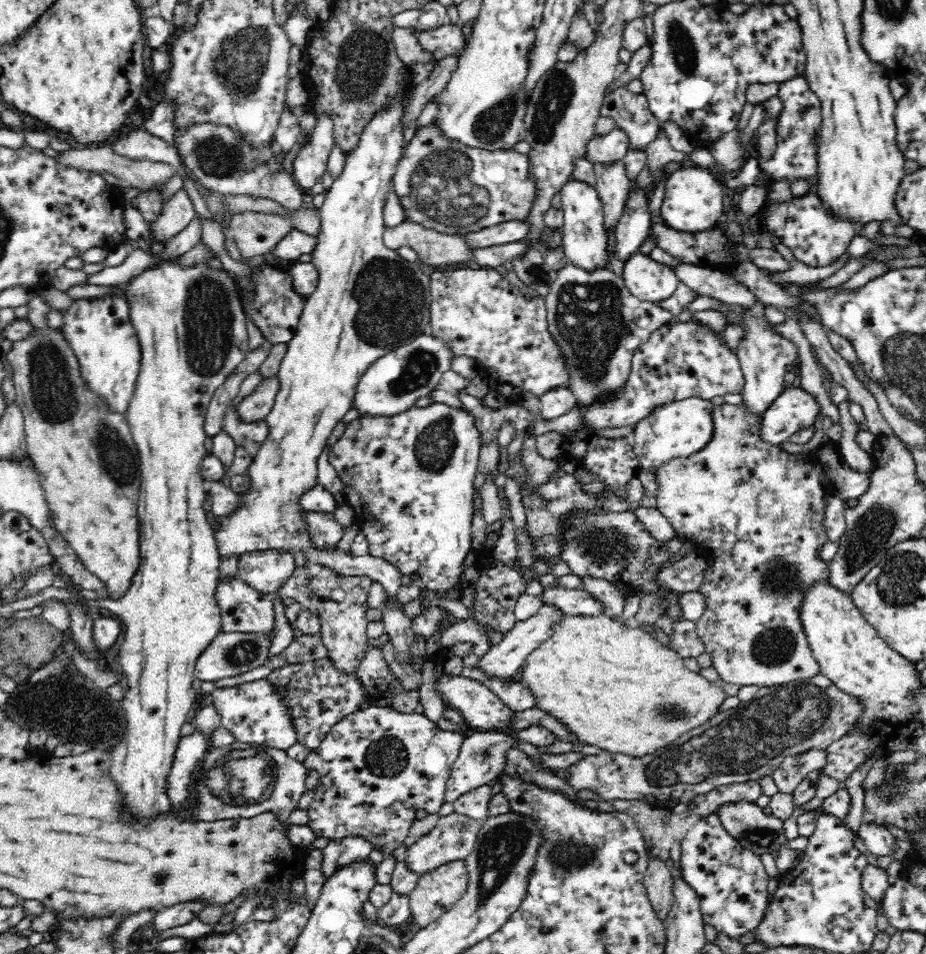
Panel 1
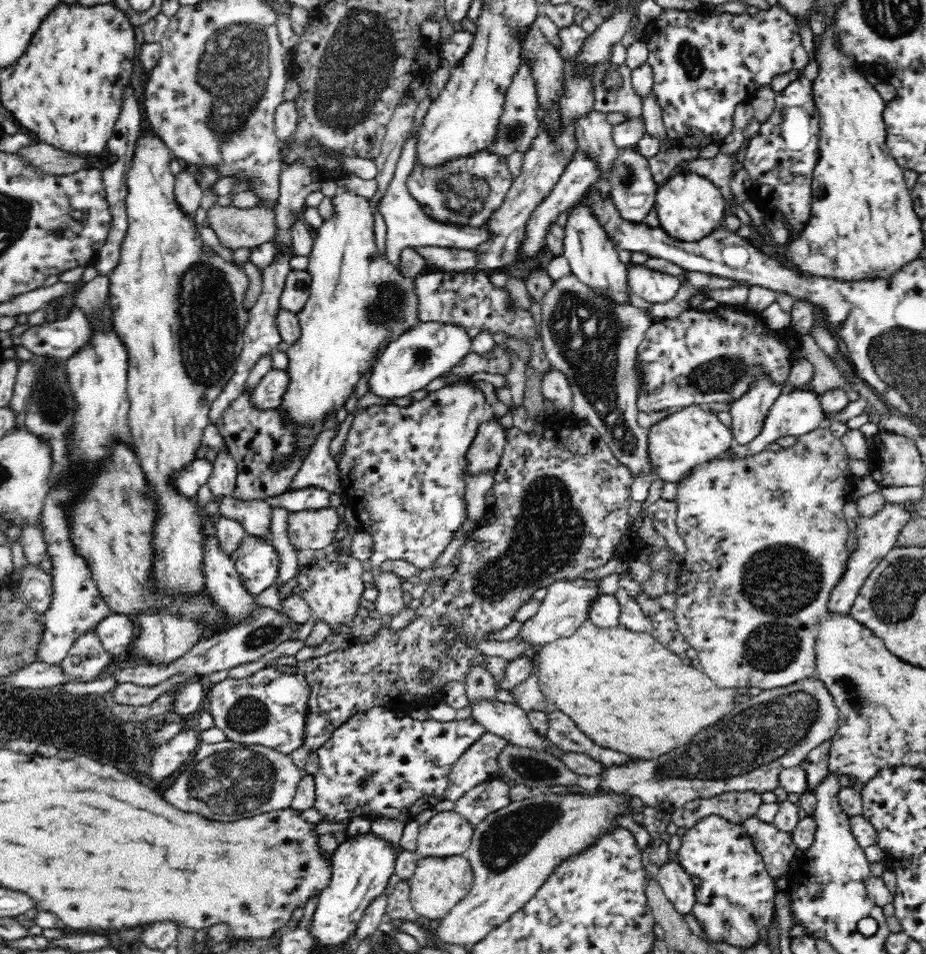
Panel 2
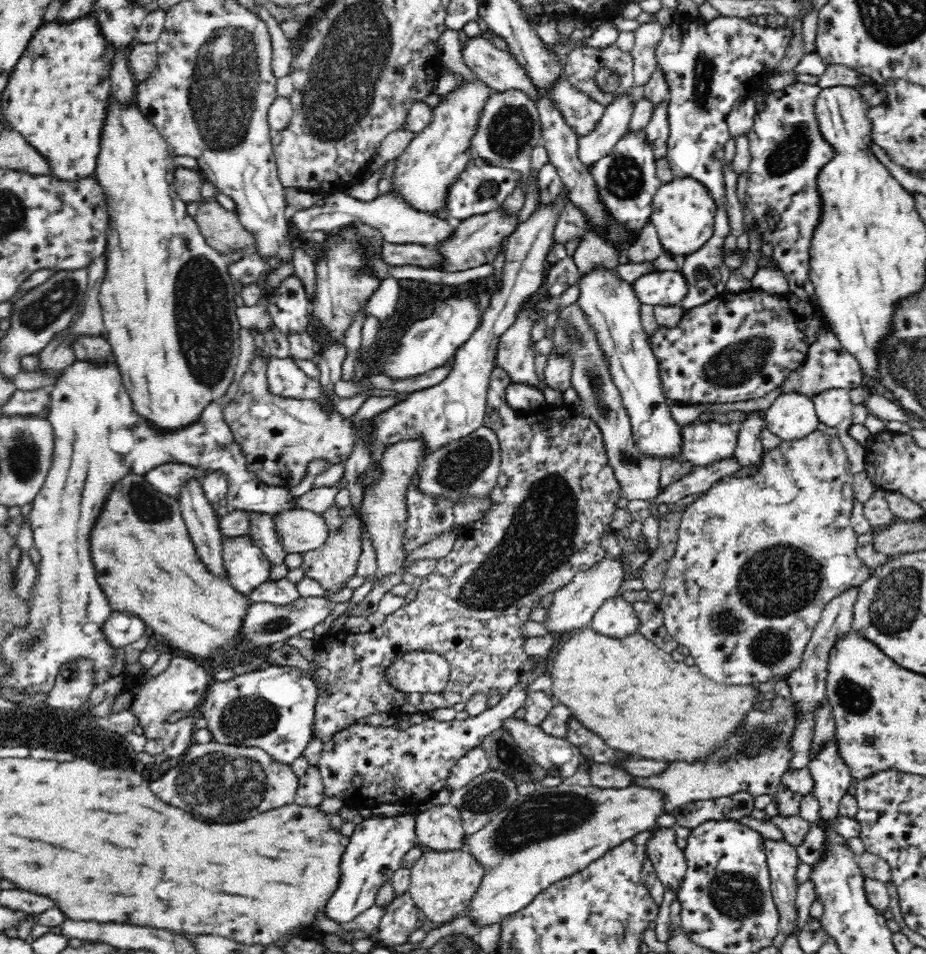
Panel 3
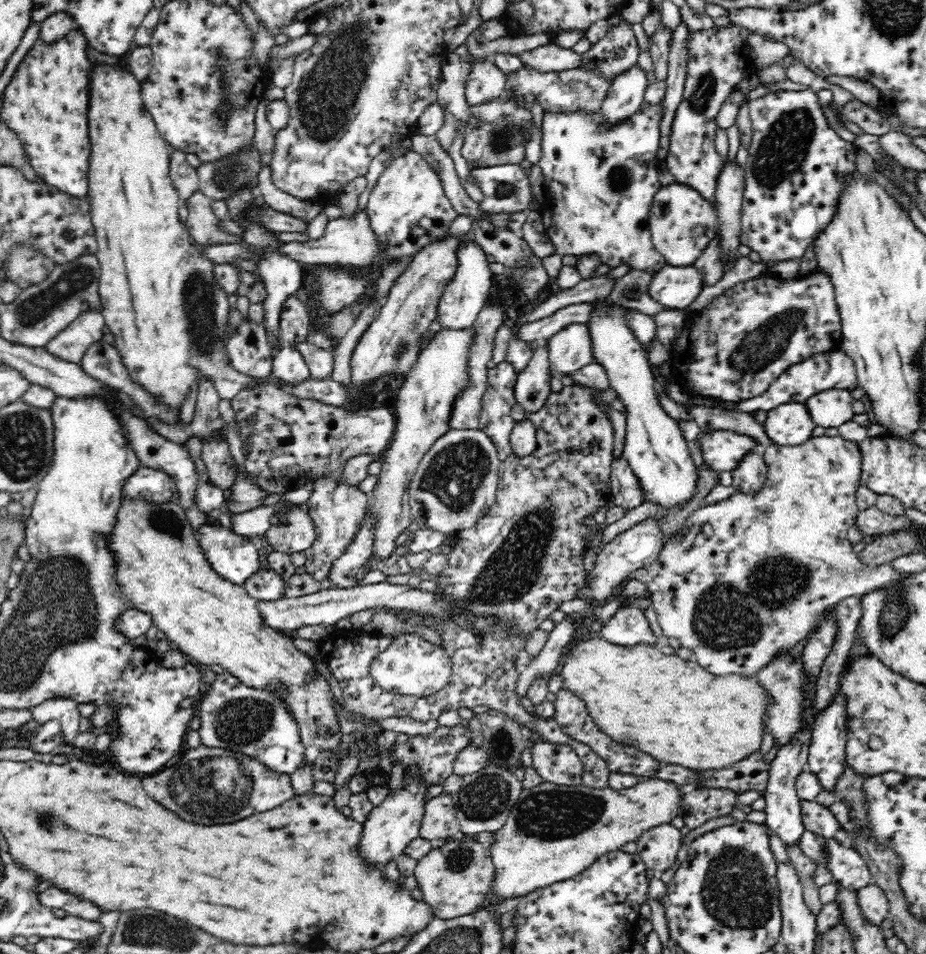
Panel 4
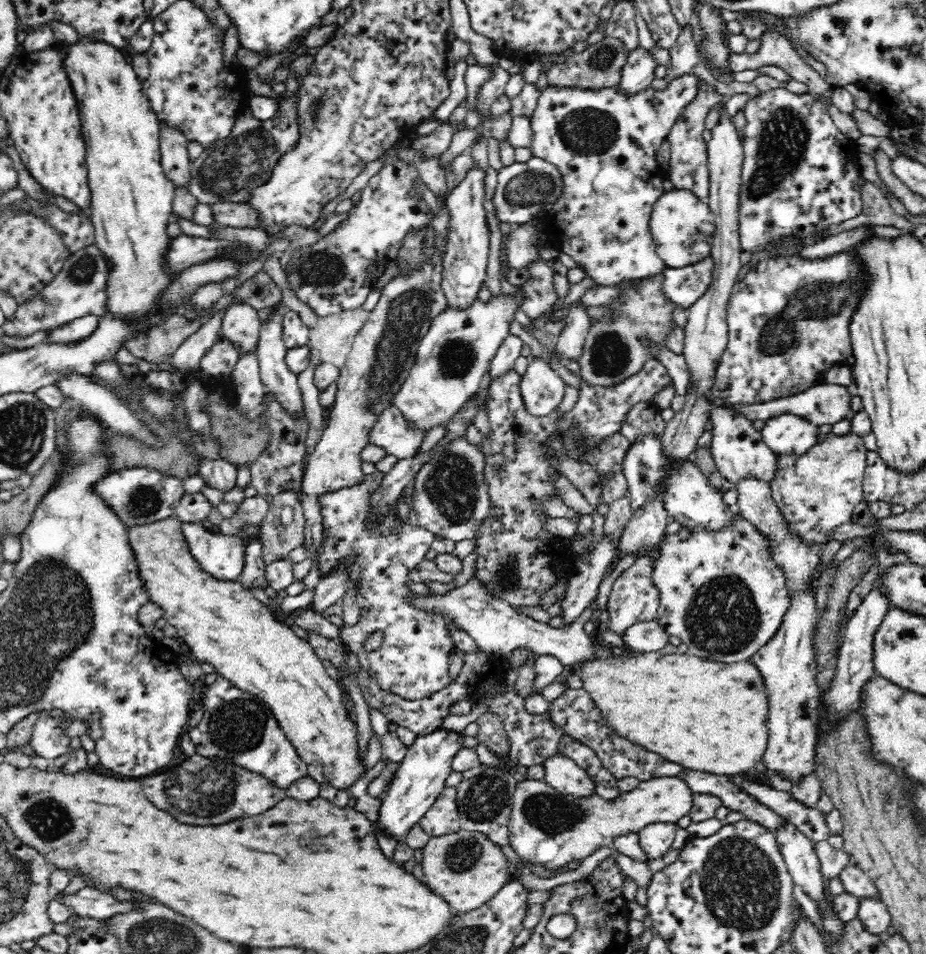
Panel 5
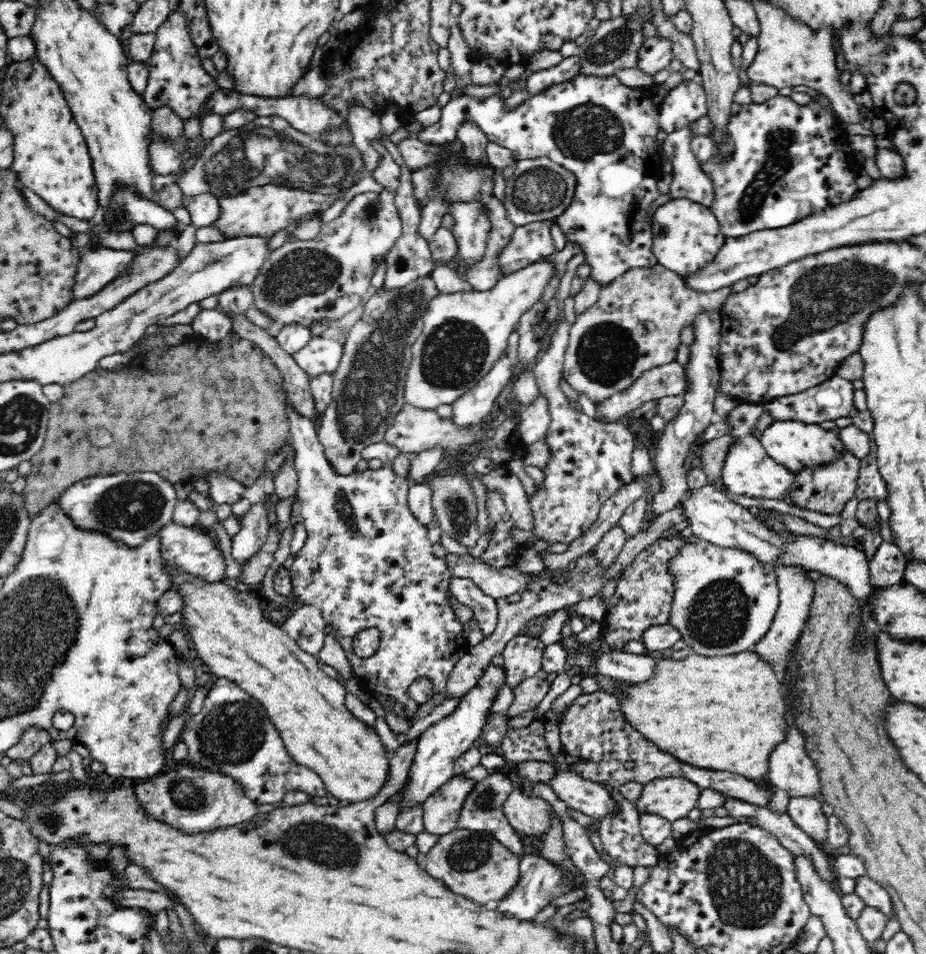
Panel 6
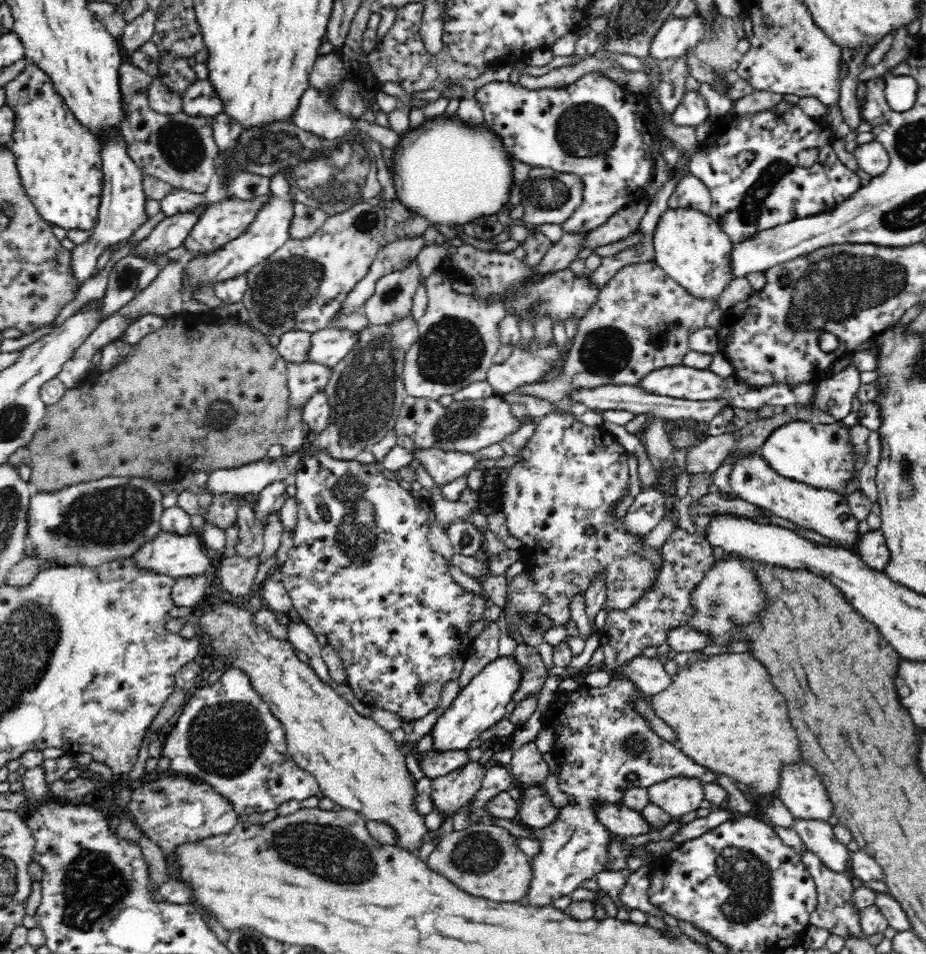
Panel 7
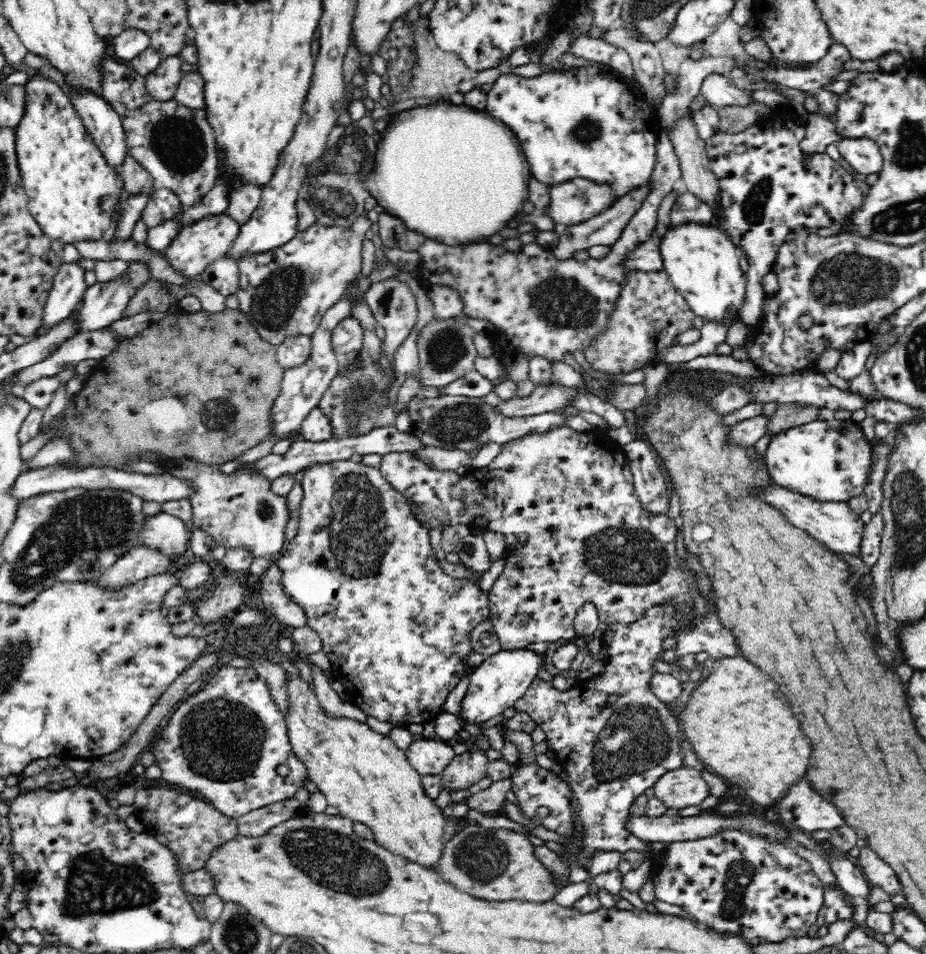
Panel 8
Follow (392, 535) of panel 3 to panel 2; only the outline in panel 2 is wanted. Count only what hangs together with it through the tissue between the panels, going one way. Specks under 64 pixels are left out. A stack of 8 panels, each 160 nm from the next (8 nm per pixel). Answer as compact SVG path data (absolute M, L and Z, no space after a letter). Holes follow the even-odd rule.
M389 572L380 574L379 579L376 580L374 585L378 590L378 596L374 600L374 606L381 616L392 619L404 610L406 603L402 598L404 591L402 591L400 584L402 584L400 578Z

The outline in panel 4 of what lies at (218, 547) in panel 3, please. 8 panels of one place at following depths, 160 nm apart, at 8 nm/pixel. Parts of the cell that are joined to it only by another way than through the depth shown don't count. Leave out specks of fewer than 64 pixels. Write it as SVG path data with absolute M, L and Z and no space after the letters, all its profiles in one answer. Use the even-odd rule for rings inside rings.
M124 413L123 418L124 425L126 425L126 438L130 443L130 447L138 453L141 466L163 470L174 479L176 483L175 500L185 512L185 518L188 519L193 533L199 538L202 536L200 530L210 524L211 520L208 513L198 507L196 488L198 488L198 483L202 478L201 475L198 475L198 470L196 470L194 461L192 461L186 447L174 444L174 442L158 436L141 418L136 418L129 413Z

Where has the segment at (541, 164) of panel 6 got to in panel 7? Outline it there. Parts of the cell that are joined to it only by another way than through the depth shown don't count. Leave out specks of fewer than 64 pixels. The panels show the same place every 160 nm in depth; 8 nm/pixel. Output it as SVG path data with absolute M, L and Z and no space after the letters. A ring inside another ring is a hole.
M530 167L529 178L522 184L522 222L526 226L562 224L570 218L582 200L583 182L578 175L561 173L548 167Z

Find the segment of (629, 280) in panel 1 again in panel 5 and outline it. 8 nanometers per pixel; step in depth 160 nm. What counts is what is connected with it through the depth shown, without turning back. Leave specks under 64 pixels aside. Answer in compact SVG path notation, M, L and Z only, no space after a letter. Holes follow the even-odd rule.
M712 259L681 268L667 267L661 272L661 294L675 306L690 308L706 292L712 282Z

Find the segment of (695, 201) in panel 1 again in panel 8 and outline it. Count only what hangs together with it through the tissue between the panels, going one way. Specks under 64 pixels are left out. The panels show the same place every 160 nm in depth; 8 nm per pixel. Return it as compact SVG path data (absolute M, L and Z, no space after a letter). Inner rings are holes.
M671 223L660 239L663 270L679 294L692 307L697 316L706 320L736 317L746 294L746 273L742 272L736 246L714 223Z

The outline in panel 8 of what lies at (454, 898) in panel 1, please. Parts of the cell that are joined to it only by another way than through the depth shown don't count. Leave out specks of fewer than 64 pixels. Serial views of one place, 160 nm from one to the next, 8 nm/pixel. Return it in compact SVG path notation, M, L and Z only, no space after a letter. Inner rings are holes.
M467 825L444 844L444 850L433 868L458 890L484 900L541 903L554 900L557 893L549 870L534 855L533 844L512 829Z

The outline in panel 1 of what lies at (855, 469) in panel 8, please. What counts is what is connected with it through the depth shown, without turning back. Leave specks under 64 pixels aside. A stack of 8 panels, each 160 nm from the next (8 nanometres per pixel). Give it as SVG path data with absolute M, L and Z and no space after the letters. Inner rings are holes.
M798 387L784 389L763 412L763 439L780 445L791 434L814 424L820 412L816 397Z

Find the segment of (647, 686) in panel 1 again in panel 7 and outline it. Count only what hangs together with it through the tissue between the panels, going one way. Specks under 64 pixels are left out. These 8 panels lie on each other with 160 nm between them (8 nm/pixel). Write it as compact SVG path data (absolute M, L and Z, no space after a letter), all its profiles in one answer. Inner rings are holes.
M726 652L724 654L708 655L704 657L702 654L694 655L688 662L684 663L684 666L678 667L678 672L671 676L670 682L667 687L664 687L657 693L645 696L649 707L652 708L656 718L660 718L666 726L672 728L672 732L676 734L674 736L674 746L678 750L682 750L686 756L690 756L696 764L700 766L706 766L705 769L710 768L714 772L720 772L720 774L726 774L726 776L732 776L732 780L740 780L740 784L746 784L753 787L758 793L766 795L767 793L775 792L780 784L780 768L784 764L792 764L796 760L800 760L800 742L794 728L790 726L790 718L786 714L785 697L780 692L780 689L776 688L772 682L770 682L770 673L764 666L764 663L750 654L750 652Z

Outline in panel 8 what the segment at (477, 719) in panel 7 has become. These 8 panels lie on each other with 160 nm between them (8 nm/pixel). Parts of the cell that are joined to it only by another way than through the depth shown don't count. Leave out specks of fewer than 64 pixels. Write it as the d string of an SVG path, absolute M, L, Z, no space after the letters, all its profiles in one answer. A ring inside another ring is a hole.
M525 648L501 649L500 652L485 657L470 674L470 684L461 703L461 710L458 712L458 722L462 724L461 728L466 728L466 724L474 724L480 728L480 724L489 725L493 722L500 722L504 711L514 707L515 703L522 698L542 668L544 660L545 658L540 658Z

